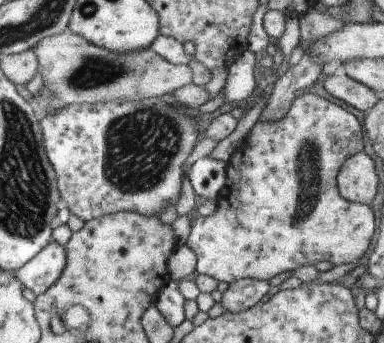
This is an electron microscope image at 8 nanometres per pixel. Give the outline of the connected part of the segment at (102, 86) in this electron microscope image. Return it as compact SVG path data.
M68 29L53 37L42 39L30 49L37 58L38 72L42 85L46 85L64 105L90 104L104 101L137 101L165 98L174 89L191 84L191 72L186 65L173 65L160 58L150 47L131 53L118 54L86 42L81 36L72 34Z

